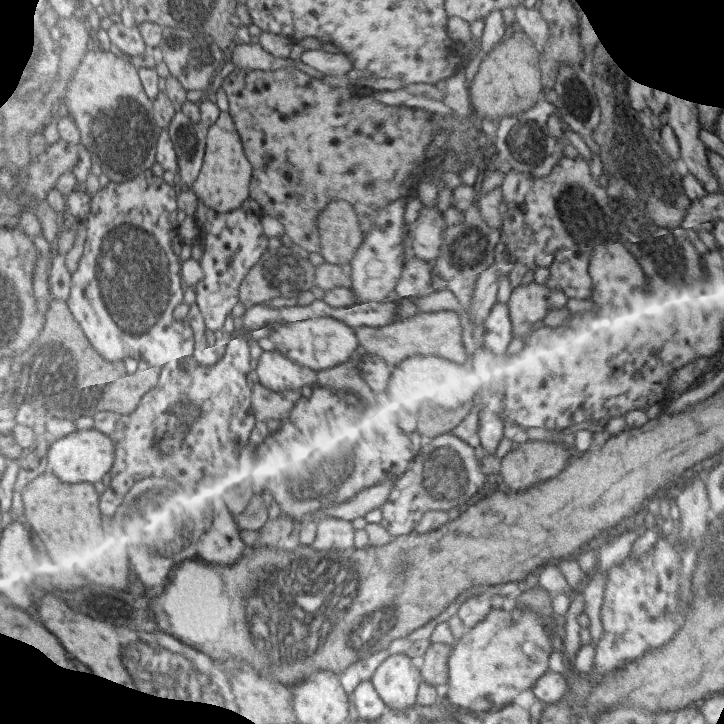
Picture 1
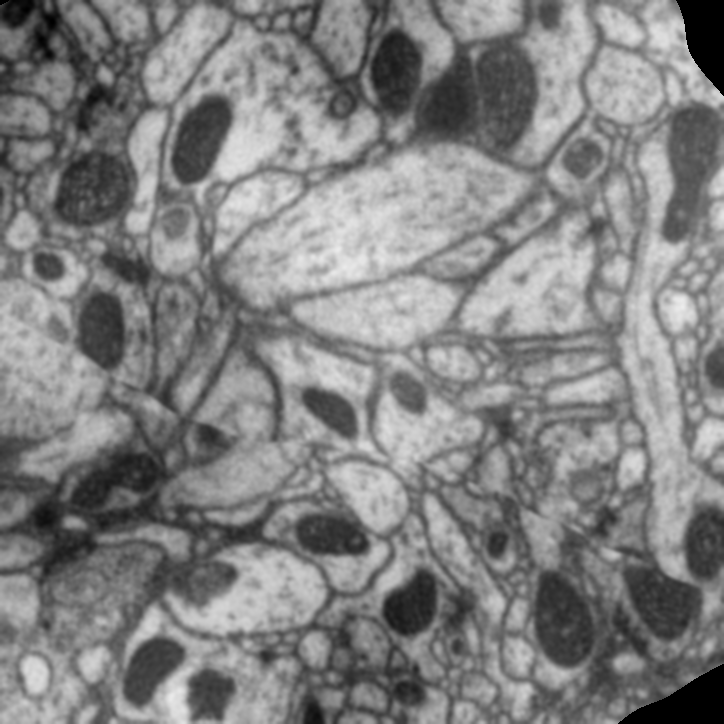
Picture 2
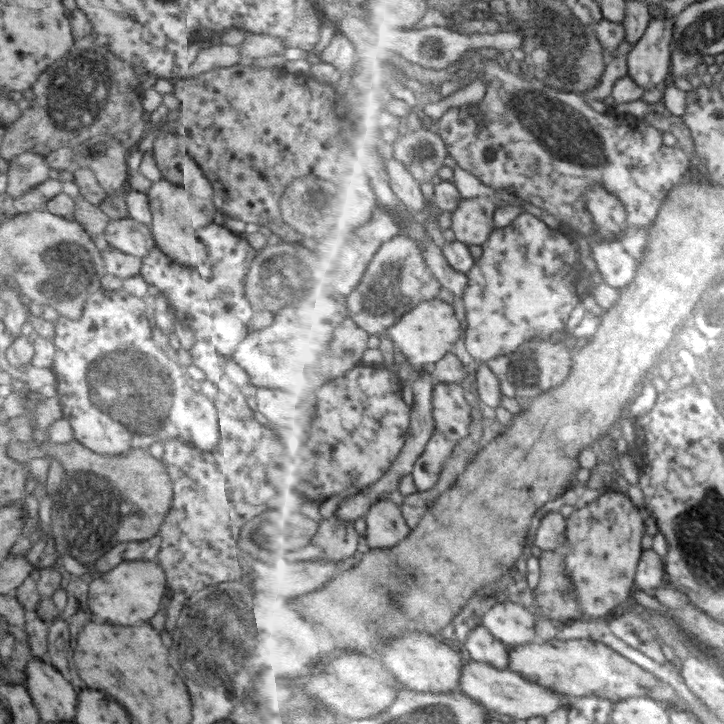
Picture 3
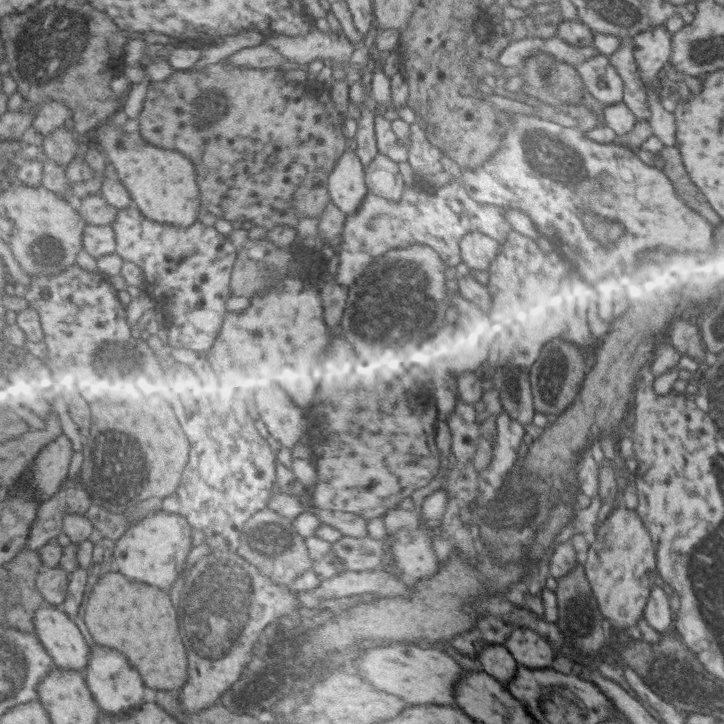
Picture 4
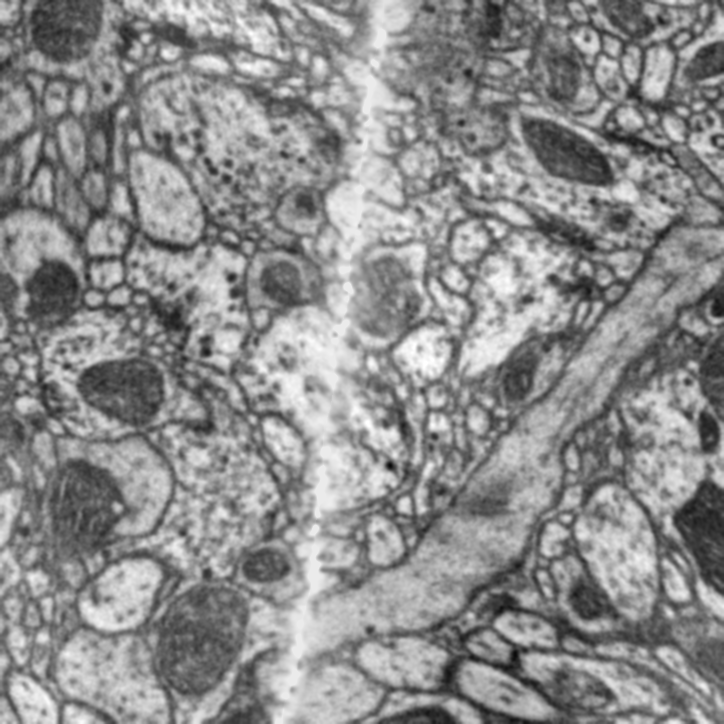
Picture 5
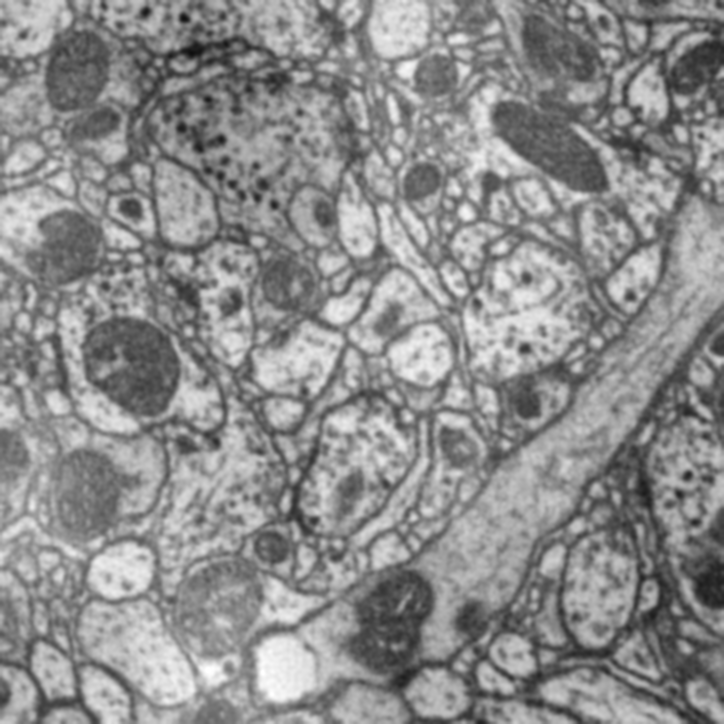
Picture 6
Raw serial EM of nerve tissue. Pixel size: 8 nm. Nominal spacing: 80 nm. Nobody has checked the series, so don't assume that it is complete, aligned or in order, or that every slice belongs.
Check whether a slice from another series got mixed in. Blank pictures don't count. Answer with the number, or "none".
2

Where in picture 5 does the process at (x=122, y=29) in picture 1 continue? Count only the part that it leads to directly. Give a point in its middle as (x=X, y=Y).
(x=18, y=111)

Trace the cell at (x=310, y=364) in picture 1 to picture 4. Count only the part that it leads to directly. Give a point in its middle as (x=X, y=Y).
(x=258, y=357)

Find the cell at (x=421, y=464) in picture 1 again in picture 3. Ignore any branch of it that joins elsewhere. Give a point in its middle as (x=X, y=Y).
(x=452, y=411)

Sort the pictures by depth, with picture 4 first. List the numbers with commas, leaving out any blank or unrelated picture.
4, 5, 3, 6, 1

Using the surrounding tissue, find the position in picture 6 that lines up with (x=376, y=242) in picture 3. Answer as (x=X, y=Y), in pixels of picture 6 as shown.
(x=378, y=269)

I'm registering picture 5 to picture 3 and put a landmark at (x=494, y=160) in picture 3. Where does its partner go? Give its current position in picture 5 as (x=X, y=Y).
(x=493, y=175)

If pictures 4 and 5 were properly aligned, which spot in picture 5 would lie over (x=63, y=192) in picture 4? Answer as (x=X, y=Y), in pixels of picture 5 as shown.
(x=72, y=209)

